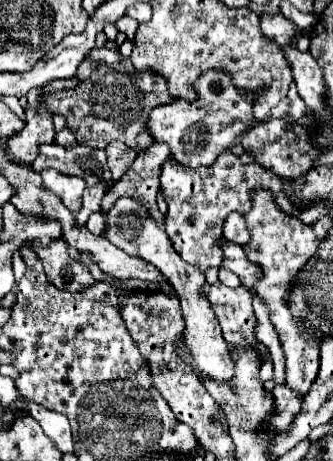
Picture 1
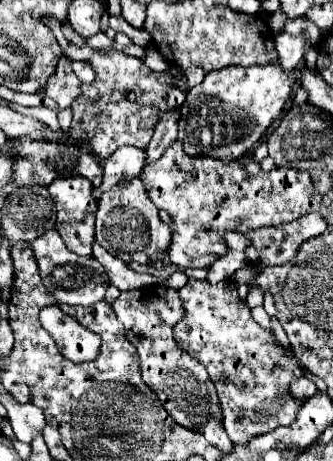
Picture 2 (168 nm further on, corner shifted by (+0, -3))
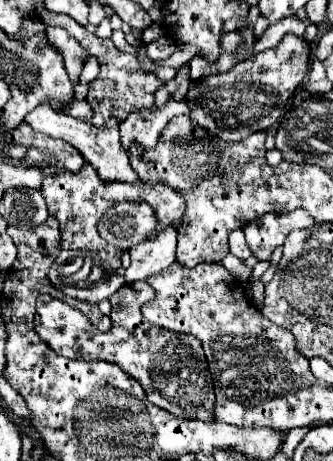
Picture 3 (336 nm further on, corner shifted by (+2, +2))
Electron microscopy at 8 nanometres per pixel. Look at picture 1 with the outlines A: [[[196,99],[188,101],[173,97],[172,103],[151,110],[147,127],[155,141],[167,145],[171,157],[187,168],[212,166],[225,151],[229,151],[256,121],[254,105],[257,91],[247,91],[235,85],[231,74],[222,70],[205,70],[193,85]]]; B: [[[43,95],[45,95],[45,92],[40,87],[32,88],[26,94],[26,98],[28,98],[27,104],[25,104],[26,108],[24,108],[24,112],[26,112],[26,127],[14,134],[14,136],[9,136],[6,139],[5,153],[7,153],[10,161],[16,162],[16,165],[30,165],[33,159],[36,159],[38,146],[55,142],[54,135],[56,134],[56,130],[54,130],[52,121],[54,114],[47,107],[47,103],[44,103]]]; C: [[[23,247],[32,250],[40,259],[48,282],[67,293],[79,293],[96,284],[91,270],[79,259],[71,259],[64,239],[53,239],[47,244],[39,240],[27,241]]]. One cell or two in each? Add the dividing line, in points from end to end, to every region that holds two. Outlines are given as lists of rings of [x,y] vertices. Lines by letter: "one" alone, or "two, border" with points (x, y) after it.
A: one
B: one
C: one

